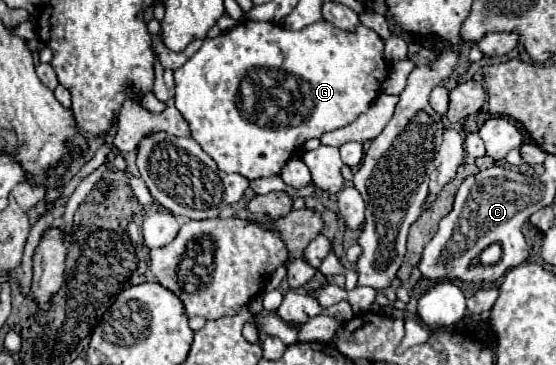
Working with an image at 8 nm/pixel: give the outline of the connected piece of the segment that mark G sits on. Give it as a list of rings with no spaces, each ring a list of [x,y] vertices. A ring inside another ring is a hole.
[[[246,19],[246,21],[238,23],[234,29],[230,29],[228,33],[222,33],[222,35],[218,35],[214,39],[206,39],[204,45],[184,63],[184,67],[174,71],[174,81],[176,81],[174,101],[176,101],[176,109],[188,121],[192,139],[216,161],[220,171],[238,173],[238,175],[242,175],[246,179],[260,179],[260,177],[280,175],[282,167],[286,165],[286,161],[292,155],[292,149],[302,147],[312,137],[322,137],[326,131],[340,129],[340,127],[352,123],[364,111],[368,111],[370,103],[380,95],[382,81],[388,77],[388,63],[382,57],[382,45],[384,43],[380,41],[380,37],[372,29],[368,29],[364,25],[360,25],[354,33],[344,33],[342,29],[336,29],[328,21],[320,21],[316,25],[304,27],[302,31],[290,31],[290,29],[280,27],[278,23],[262,23],[262,21]]]

